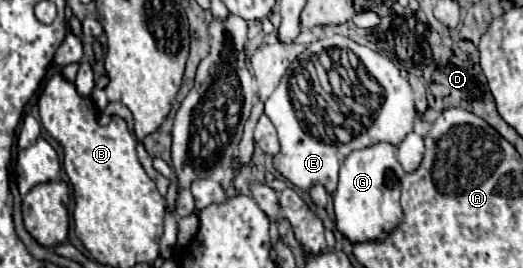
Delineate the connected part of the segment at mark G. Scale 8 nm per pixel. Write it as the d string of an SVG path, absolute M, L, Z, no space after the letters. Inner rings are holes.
M376 143L372 147L352 151L346 161L340 167L340 181L338 181L338 191L334 195L334 215L336 215L336 229L350 241L350 243L360 243L360 241L380 241L380 237L388 237L396 225L400 225L402 209L400 209L400 181L404 177L404 169L396 159L396 147L390 143Z

